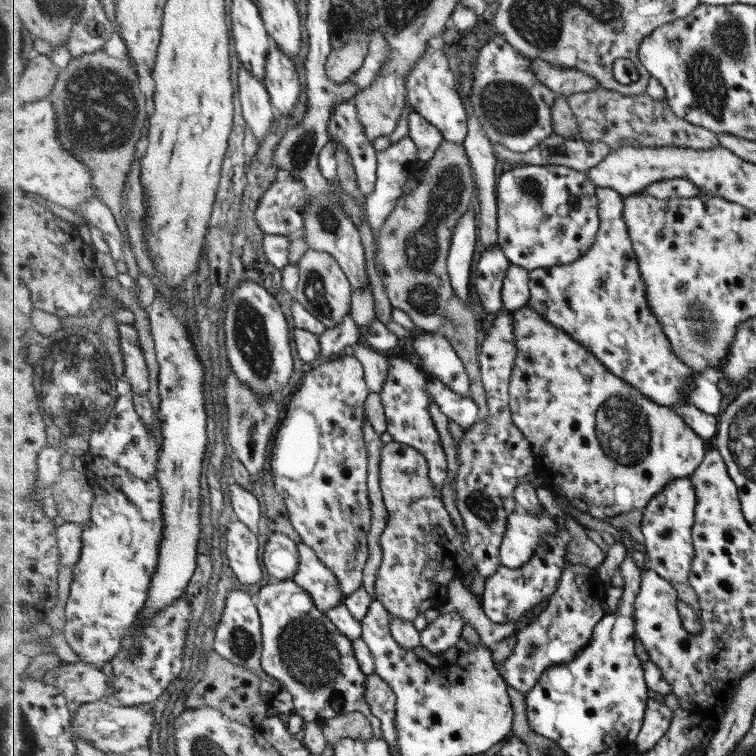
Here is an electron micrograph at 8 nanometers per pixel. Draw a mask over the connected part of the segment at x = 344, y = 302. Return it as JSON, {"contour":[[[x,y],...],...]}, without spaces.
{"contour":[[[308,249],[305,254],[297,262],[299,281],[295,289],[295,298],[306,308],[312,312],[326,328],[335,328],[342,322],[345,322],[346,316],[352,312],[352,296],[353,288],[351,281],[348,279],[346,272],[342,269],[342,265],[338,260],[331,256],[331,253]]]}

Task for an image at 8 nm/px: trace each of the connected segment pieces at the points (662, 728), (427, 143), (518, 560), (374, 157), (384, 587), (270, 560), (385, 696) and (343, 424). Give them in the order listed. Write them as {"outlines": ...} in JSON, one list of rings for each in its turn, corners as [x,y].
{"outlines":[[[[648,699],[646,718],[636,740],[637,751],[641,753],[653,750],[654,746],[669,730],[674,717],[674,710],[664,703]]],[[[412,111],[408,116],[409,136],[417,145],[418,160],[428,162],[441,147],[445,137],[439,128],[423,118],[418,112]]],[[[542,506],[540,515],[529,509],[513,511],[501,545],[502,564],[521,568],[534,558],[536,548],[548,534],[559,534],[559,526],[545,506]]],[[[352,98],[335,105],[334,116],[329,123],[329,136],[329,142],[347,149],[362,194],[365,197],[374,194],[378,182],[378,151],[365,134]]],[[[392,440],[382,448],[380,466],[380,486],[388,508],[387,528],[381,535],[383,560],[376,580],[375,600],[381,601],[391,615],[405,622],[413,622],[421,612],[429,608],[438,609],[449,598],[450,584],[458,578],[465,586],[470,586],[475,574],[480,574],[478,564],[466,550],[466,535],[461,536],[454,526],[449,510],[443,504],[441,492],[435,488],[430,478],[430,465],[426,456],[409,444]]],[[[270,532],[262,553],[262,561],[272,581],[292,579],[299,568],[298,543],[285,534]]],[[[377,673],[367,677],[366,687],[367,702],[374,715],[381,720],[386,741],[398,752],[395,691]]],[[[340,356],[339,359],[335,359],[334,361],[325,359],[321,365],[307,373],[305,380],[303,380],[302,388],[299,388],[293,395],[293,400],[290,400],[287,418],[283,420],[283,424],[279,425],[277,438],[274,438],[275,444],[272,444],[273,448],[269,454],[268,473],[274,477],[275,491],[286,502],[287,508],[289,509],[289,518],[295,530],[298,530],[298,533],[302,536],[302,541],[314,549],[318,557],[323,561],[323,564],[326,564],[327,568],[330,568],[335,573],[335,576],[341,583],[341,590],[343,591],[345,600],[347,596],[364,586],[364,568],[370,558],[369,536],[372,526],[372,510],[370,490],[368,488],[369,450],[366,445],[364,432],[364,424],[366,423],[363,422],[363,414],[366,412],[366,400],[369,395],[370,392],[367,389],[367,384],[365,384],[363,366],[361,366],[361,362],[355,356]]]]}

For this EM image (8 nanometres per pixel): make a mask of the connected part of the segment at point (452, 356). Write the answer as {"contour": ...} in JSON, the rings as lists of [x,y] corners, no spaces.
{"contour":[[[422,331],[418,335],[412,334],[411,339],[429,378],[441,380],[459,394],[471,395],[471,378],[444,331]]]}

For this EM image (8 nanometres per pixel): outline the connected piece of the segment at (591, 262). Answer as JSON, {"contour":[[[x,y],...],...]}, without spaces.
{"contour":[[[605,187],[597,188],[596,195],[599,199],[600,227],[593,246],[591,246],[583,256],[580,256],[580,259],[574,260],[572,263],[532,270],[530,272],[531,298],[529,298],[530,301],[526,306],[534,308],[535,312],[542,314],[551,324],[570,334],[575,341],[579,342],[579,345],[585,346],[601,363],[605,364],[607,371],[623,379],[625,383],[629,383],[629,385],[635,387],[641,394],[646,394],[646,397],[654,400],[655,403],[669,408],[672,406],[681,406],[681,404],[683,404],[683,406],[685,406],[685,404],[689,405],[688,396],[686,396],[686,390],[684,389],[687,388],[687,386],[691,388],[693,380],[699,376],[699,373],[695,373],[691,367],[687,367],[687,364],[683,363],[683,361],[675,355],[675,349],[671,346],[671,341],[667,338],[666,332],[663,332],[662,324],[657,320],[653,308],[650,308],[646,297],[646,284],[639,270],[638,257],[635,254],[634,244],[632,243],[630,231],[629,228],[627,228],[624,216],[625,195],[621,192],[617,192],[614,188]]]}

